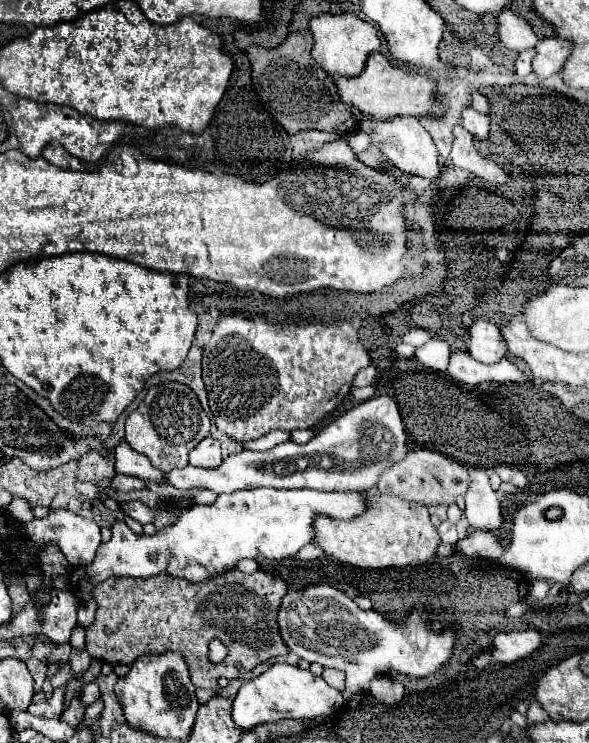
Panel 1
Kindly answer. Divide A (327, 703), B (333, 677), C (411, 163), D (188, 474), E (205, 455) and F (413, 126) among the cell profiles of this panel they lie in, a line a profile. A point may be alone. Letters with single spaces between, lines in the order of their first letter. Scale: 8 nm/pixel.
A
B
C F
D
E

